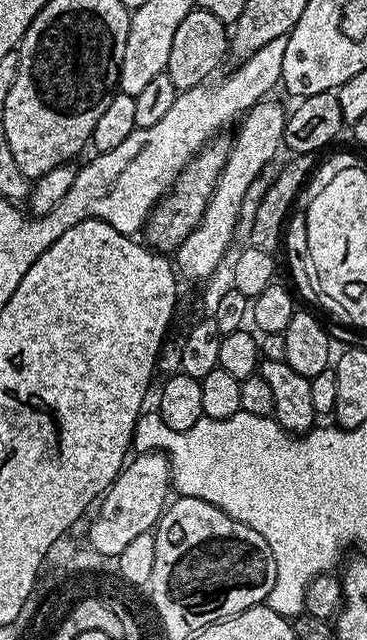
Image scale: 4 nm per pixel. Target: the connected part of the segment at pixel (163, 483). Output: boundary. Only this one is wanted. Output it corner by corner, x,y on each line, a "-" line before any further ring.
136,453
124,465
122,472
113,480
98,503
99,511
87,530
87,538
91,541
88,542
90,549
95,550
103,560
118,558
137,536
154,531
159,517
168,505
167,493
170,495
172,490
171,465
166,454

